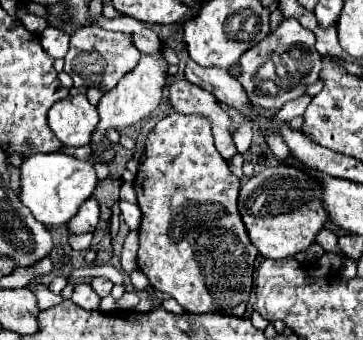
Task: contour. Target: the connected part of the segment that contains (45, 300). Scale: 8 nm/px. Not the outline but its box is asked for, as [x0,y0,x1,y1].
[31,280,63,310]

